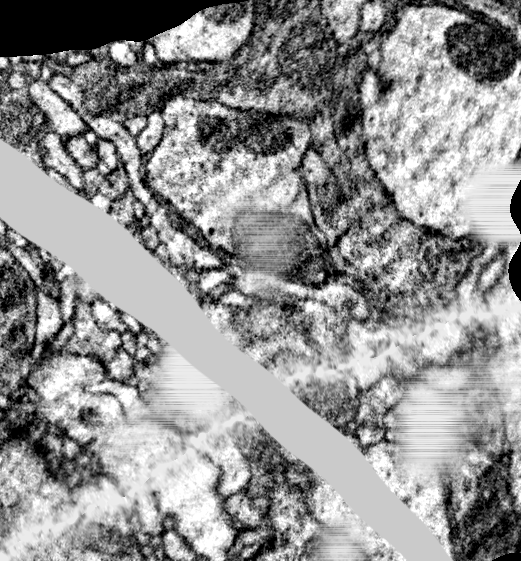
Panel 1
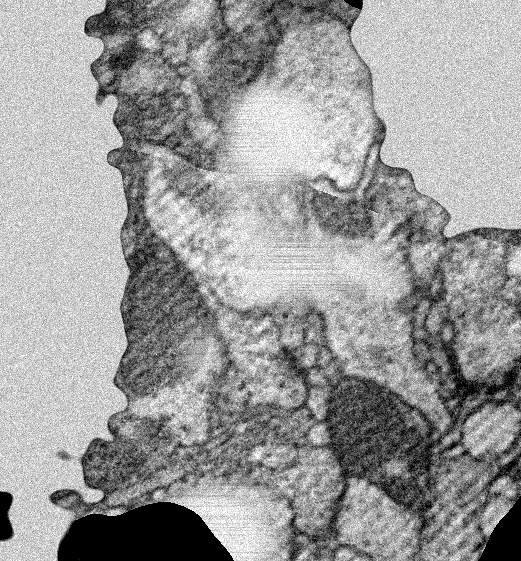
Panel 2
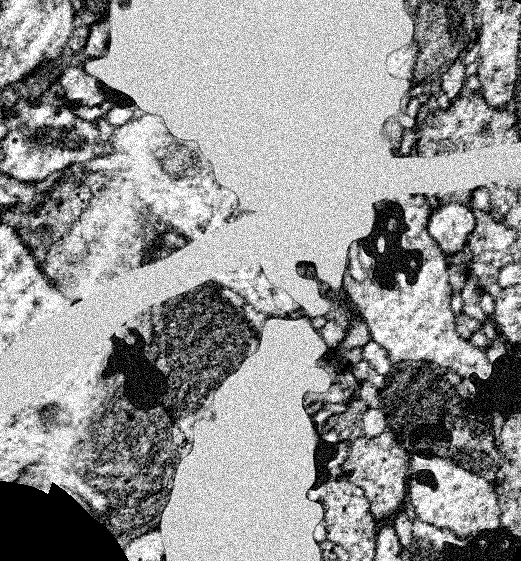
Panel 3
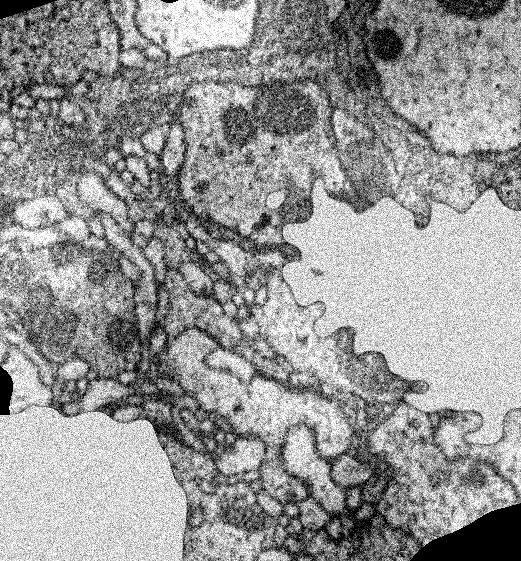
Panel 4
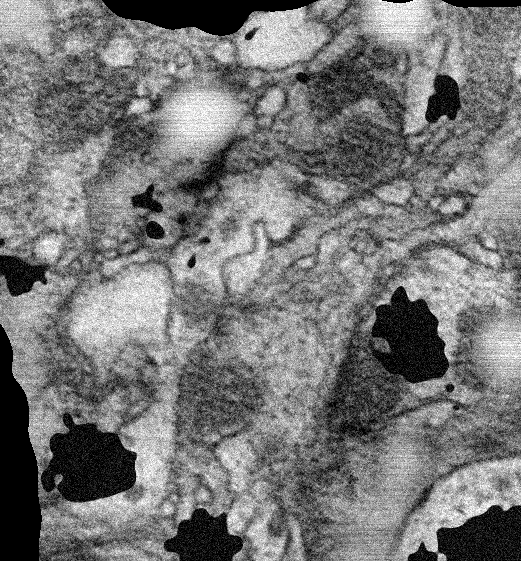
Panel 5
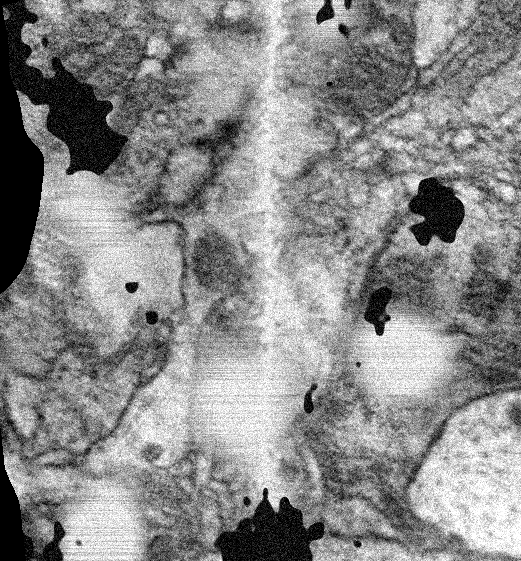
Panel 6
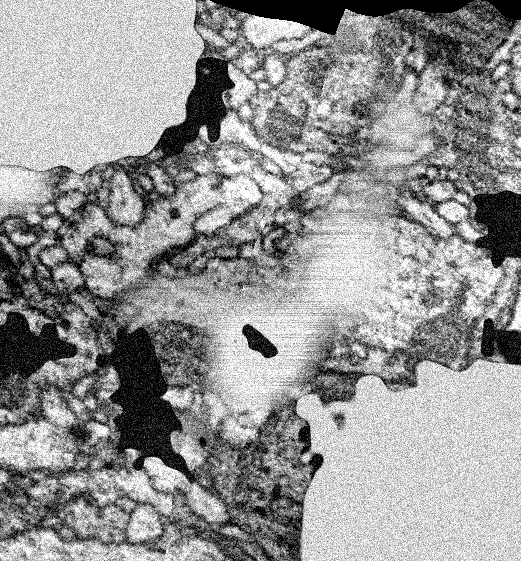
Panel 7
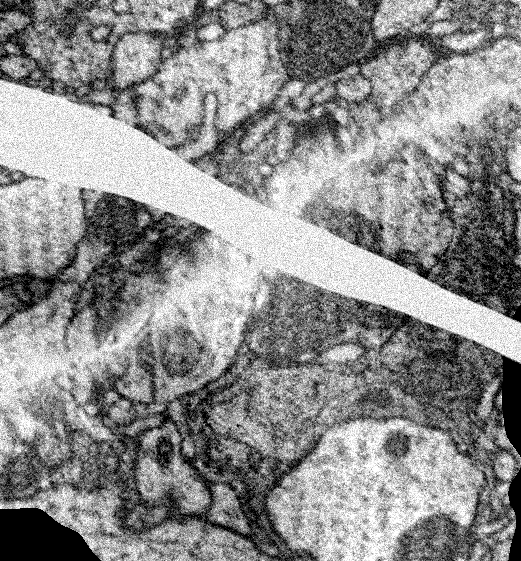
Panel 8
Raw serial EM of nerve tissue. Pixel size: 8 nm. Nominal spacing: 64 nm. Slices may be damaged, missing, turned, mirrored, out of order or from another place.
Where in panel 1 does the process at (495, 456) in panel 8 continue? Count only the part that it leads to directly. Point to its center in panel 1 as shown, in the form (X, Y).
(373, 18)

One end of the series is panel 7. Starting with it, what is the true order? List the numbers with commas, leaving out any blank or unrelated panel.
7, 4, 1, 5, 6, 8, 3, 2

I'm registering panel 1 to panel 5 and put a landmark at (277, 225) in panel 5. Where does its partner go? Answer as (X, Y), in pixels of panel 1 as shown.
(87, 371)

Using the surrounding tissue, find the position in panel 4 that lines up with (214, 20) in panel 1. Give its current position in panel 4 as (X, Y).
(217, 5)

